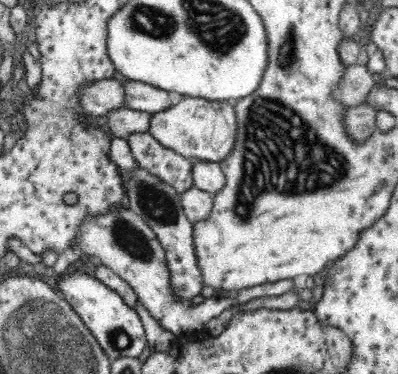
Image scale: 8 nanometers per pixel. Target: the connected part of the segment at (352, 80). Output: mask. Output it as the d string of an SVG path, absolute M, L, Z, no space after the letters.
M360 65L348 66L347 82L343 84L344 105L356 107L370 102L372 91L380 84L379 75Z

